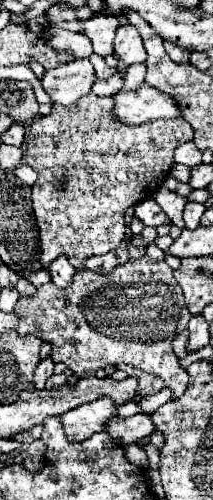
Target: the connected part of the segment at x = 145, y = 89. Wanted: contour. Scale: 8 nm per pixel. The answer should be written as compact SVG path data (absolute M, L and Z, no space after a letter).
M145 83L137 89L121 89L113 95L113 99L115 107L111 113L125 125L141 125L155 119L181 117L179 107L169 95L161 93L159 89L151 89Z

